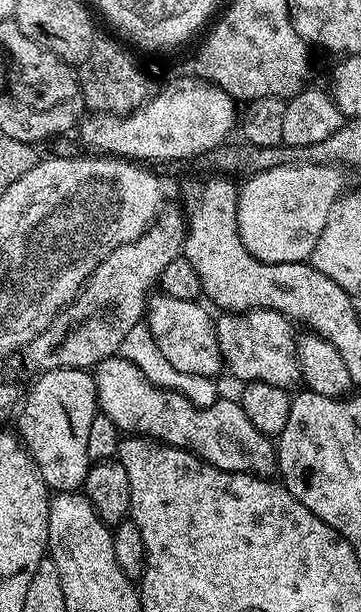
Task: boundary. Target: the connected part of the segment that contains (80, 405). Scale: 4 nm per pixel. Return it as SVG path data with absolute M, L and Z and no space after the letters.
M59 368L41 372L33 380L32 389L27 389L18 408L18 435L53 493L77 491L90 467L86 442L90 439L90 422L98 414L96 377L83 368Z

